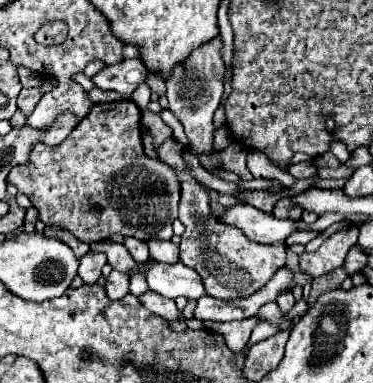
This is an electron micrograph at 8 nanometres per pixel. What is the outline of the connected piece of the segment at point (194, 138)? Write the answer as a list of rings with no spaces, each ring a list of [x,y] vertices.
[[[217,36],[211,42],[207,42],[205,46],[193,50],[193,54],[185,60],[185,64],[175,66],[171,78],[167,80],[169,110],[183,124],[185,136],[191,144],[191,154],[199,158],[199,164],[207,172],[223,170],[221,160],[211,156],[215,152],[215,148],[213,148],[213,132],[215,132],[213,114],[223,96],[223,74],[225,74],[225,66],[221,60],[221,38]]]

